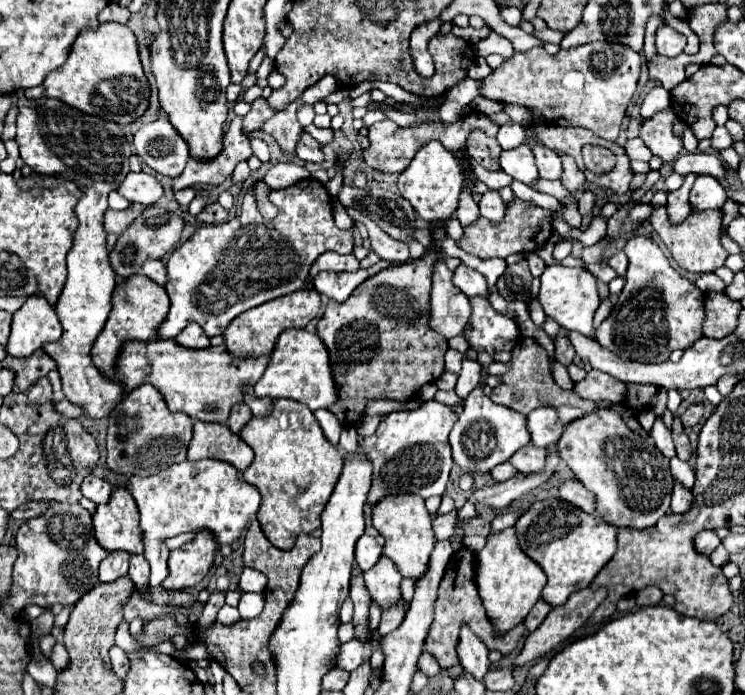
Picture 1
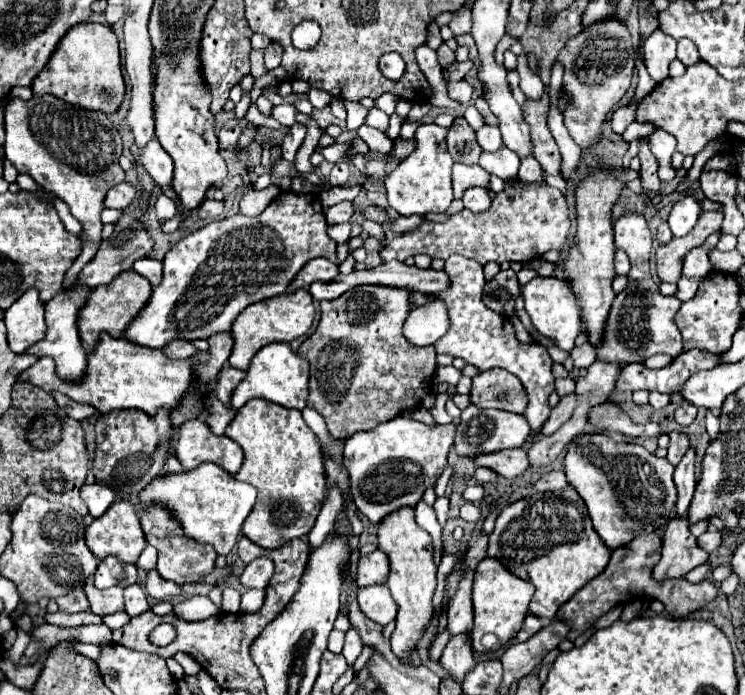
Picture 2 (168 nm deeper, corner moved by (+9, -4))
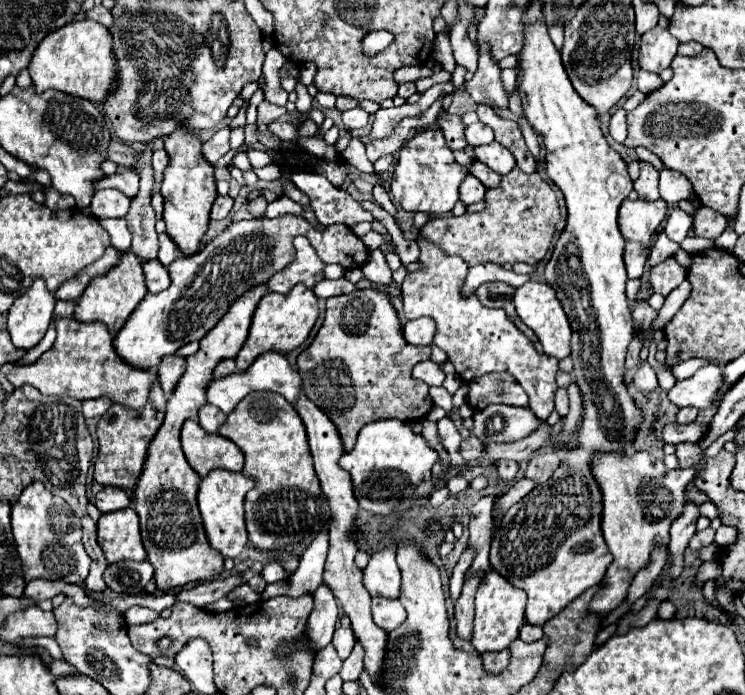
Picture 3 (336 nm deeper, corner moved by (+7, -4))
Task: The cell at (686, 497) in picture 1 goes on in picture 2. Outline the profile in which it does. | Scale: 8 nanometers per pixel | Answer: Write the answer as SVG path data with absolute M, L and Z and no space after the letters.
M674 516L668 520L664 528L664 548L662 548L662 560L654 568L656 580L666 578L680 578L686 572L694 570L696 566L704 564L708 560L708 554L698 548L696 538L690 534L688 518L686 516Z

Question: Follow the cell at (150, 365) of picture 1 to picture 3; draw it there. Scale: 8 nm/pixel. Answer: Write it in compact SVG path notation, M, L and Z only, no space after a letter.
M56 318L56 342L54 346L44 352L34 364L30 366L14 366L6 378L18 388L24 384L32 384L36 386L44 396L74 396L78 400L90 400L90 398L102 398L108 396L112 398L116 404L124 404L130 408L142 408L146 404L148 392L152 382L156 380L154 374L146 372L146 370L136 370L132 366L128 366L126 362L122 362L112 346L112 336L108 332L108 328L104 328L104 324L80 324L74 318Z

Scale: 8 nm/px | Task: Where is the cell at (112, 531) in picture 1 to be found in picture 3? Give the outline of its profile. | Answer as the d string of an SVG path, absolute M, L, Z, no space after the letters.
M132 508L102 514L98 520L98 544L108 562L136 560L144 562L146 552L140 538L138 516Z

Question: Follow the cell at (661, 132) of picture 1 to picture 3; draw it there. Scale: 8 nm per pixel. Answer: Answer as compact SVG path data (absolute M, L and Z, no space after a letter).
M640 162L640 176L634 182L634 190L636 190L638 198L644 198L648 202L660 198L660 194L658 194L658 172L652 164Z

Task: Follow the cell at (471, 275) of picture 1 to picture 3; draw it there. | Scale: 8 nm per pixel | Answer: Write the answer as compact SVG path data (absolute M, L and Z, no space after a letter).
M338 278L338 280L320 280L316 286L314 286L314 294L322 300L328 300L332 296L340 296L340 294L348 294L348 292L354 292L354 284L348 282L346 278Z

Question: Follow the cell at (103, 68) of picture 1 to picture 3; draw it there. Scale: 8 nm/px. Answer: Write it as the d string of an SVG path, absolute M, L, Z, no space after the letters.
M72 20L66 28L58 28L50 32L30 60L30 76L36 92L44 92L48 88L56 88L60 92L86 98L90 102L100 104L116 80L116 66L112 58L112 36L106 26L94 20Z

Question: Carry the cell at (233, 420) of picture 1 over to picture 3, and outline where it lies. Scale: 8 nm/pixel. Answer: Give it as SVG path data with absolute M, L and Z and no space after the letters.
M204 404L198 410L198 422L202 428L206 428L206 432L218 432L218 428L224 420L226 420L226 414L220 412L220 408L216 408L212 404Z

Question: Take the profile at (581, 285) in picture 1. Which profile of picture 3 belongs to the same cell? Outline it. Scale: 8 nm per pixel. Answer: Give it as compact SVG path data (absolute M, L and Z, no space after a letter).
M532 280L526 282L524 286L520 286L514 292L514 306L516 306L516 312L522 318L522 322L538 336L540 344L544 346L544 354L554 356L558 360L562 360L570 354L570 334L572 334L570 324L566 320L566 314L564 314L560 302L556 300L554 290L548 284L532 282Z

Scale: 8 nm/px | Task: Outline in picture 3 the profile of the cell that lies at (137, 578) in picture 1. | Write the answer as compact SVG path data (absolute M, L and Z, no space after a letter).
M132 606L130 610L126 610L126 624L148 624L148 622L152 622L152 620L156 620L156 618L160 618L160 614L158 612L154 612L154 610L148 610L148 608L142 608L142 606Z

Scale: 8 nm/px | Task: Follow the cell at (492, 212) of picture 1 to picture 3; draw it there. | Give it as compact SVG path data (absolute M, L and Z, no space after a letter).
M468 174L468 176L462 180L462 184L460 184L460 200L462 200L466 206L468 206L468 204L482 202L482 200L484 200L484 194L486 194L486 188L484 188L484 184L482 184L476 176Z

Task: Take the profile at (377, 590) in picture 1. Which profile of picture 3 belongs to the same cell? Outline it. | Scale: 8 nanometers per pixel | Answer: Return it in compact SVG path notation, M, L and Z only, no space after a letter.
M372 598L372 616L380 628L392 632L406 620L406 610L398 600Z

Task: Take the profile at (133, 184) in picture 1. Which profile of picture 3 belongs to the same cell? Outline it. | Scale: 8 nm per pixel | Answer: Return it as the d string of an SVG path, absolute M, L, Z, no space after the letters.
M114 188L98 190L96 196L92 196L90 204L90 210L96 218L124 218L128 208L130 208L130 198Z

